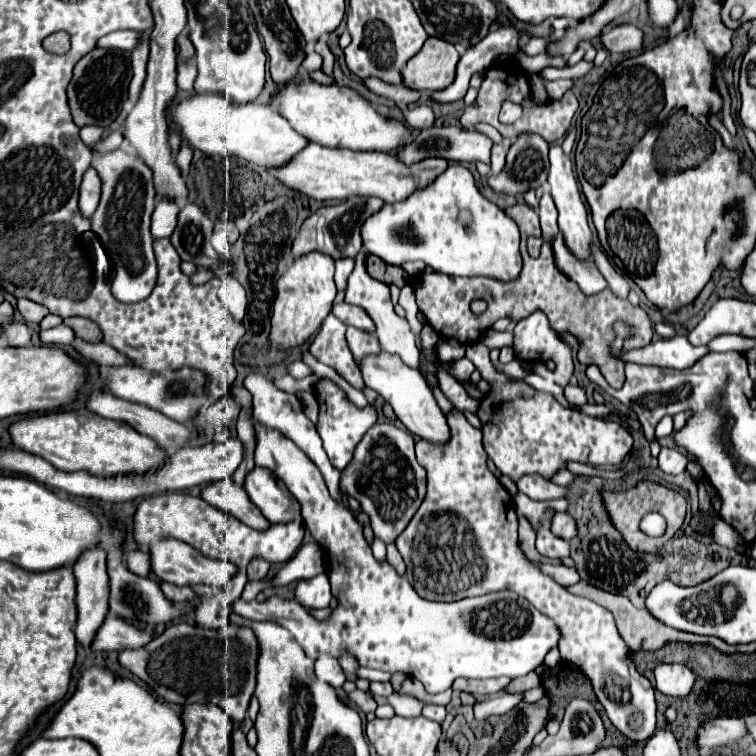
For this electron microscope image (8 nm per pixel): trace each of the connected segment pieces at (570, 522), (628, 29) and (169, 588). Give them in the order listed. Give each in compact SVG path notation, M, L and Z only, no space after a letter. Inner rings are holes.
M556 512L552 516L552 522L550 522L550 530L554 536L562 538L562 540L570 540L576 532L576 524L574 524L574 518L570 518L566 512Z
M630 24L610 26L596 40L596 46L602 46L608 52L616 52L616 54L642 50L642 30L638 30L638 28L630 26Z
M160 582L160 588L162 588L164 596L168 600L172 600L172 602L188 602L188 600L194 600L196 598L196 594L192 592L190 586L180 588L180 586L174 586L170 582Z

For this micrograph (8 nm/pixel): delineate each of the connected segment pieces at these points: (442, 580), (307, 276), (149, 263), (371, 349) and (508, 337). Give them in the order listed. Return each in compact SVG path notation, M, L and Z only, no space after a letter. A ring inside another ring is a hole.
M456 408L446 414L446 422L450 428L450 440L446 444L432 444L428 440L418 442L416 456L418 456L418 462L428 472L428 492L420 510L410 520L408 528L396 538L396 548L406 562L406 578L410 580L414 590L426 600L454 602L454 600L462 600L468 596L482 596L482 594L498 592L498 590L510 590L526 598L530 604L534 604L534 608L538 608L542 614L554 620L554 624L560 630L560 640L558 640L560 656L568 662L574 662L592 680L594 692L600 704L604 706L610 722L626 738L634 742L650 738L656 730L654 688L648 678L634 672L634 664L630 664L630 658L628 658L628 646L620 638L612 614L588 598L570 594L566 588L562 588L548 576L542 576L542 572L538 572L538 568L534 568L526 560L524 552L518 546L518 532L516 532L518 518L514 512L514 500L486 466L488 454L482 446L482 432L474 428L466 420L466 416ZM608 678L613 678L613 682L622 689L622 696L618 700L608 696L608 690L606 690Z
M308 252L296 258L278 280L278 294L272 312L270 344L278 348L302 346L312 334L316 334L324 318L330 314L334 298L336 298L334 260L322 252Z
M118 148L92 160L92 166L98 168L98 174L102 176L102 200L90 218L94 232L100 236L102 246L114 264L115 277L111 282L111 292L118 300L128 304L150 296L158 276L156 258L152 252L154 238L150 234L150 216L156 196L152 170L130 152L132 150Z
M349 326L346 338L348 338L348 346L350 346L356 362L366 354L380 352L380 344L378 344L378 338L374 336L374 332L364 332L364 330Z
M508 326L508 330L504 332L494 332L494 330L486 330L484 336L480 338L480 342L484 346L492 348L504 348L504 346L512 346L514 344L514 326Z

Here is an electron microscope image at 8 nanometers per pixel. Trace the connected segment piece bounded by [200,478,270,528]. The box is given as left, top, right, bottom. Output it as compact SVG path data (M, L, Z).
M232 478L208 484L206 488L202 488L200 498L224 512L230 512L244 524L250 524L250 528L266 528L266 524L270 524L262 516L262 512L258 512L258 508L250 504L250 498L246 496L244 488L238 486Z

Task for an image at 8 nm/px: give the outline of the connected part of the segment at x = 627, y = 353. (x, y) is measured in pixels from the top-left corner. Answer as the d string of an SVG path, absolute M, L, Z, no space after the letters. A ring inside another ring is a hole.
M686 336L658 340L638 350L624 350L618 340L610 344L610 354L624 364L632 362L632 364L646 364L646 366L674 368L674 370L690 368L690 364L694 364L706 352L708 352L706 346L692 346Z

